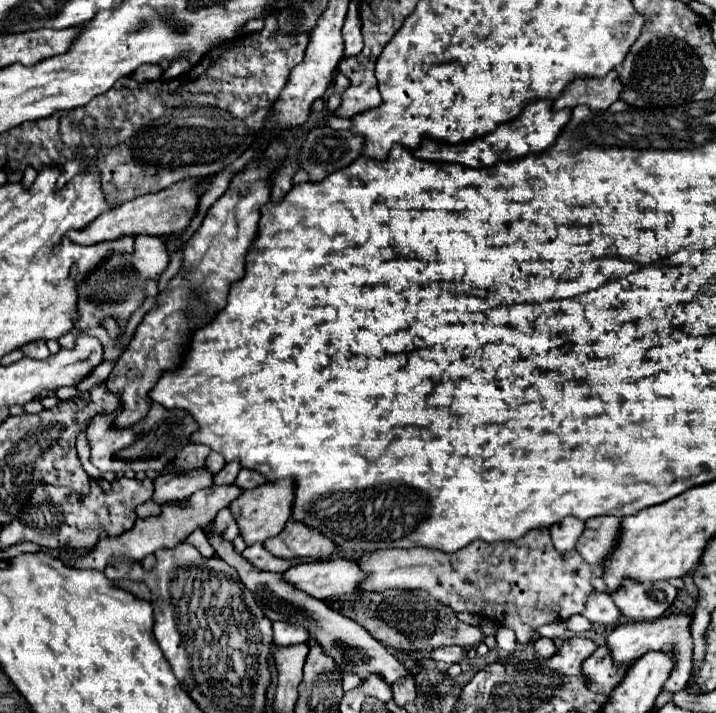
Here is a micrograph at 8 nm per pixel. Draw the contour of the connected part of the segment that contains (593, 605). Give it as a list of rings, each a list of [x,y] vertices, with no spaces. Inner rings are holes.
[[[593,592],[585,604],[585,612],[583,616],[589,622],[595,624],[607,624],[607,626],[615,626],[619,624],[621,612],[615,608],[615,604],[611,602],[609,594],[601,594],[601,592]]]

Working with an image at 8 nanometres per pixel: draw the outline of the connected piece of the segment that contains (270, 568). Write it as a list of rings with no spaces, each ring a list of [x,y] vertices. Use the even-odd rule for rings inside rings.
[[[253,544],[253,546],[247,546],[243,550],[243,558],[249,560],[257,570],[267,570],[267,572],[285,572],[291,564],[299,564],[299,562],[305,562],[305,560],[299,560],[299,558],[293,558],[293,562],[285,562],[283,558],[277,558],[273,554],[269,554],[263,544]]]

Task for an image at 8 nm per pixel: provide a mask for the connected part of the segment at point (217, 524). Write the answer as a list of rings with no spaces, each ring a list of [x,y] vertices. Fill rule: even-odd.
[[[227,508],[217,512],[211,528],[213,528],[213,534],[221,534],[229,542],[233,538],[237,538],[237,534],[239,534],[239,528],[237,528],[237,524],[235,524],[235,520],[233,520],[233,516],[231,516],[231,512]]]

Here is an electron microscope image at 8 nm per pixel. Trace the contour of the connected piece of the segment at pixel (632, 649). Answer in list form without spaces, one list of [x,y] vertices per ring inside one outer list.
[[[677,614],[677,616],[667,616],[667,618],[659,618],[653,622],[625,622],[619,624],[611,630],[611,634],[607,636],[607,646],[611,652],[611,658],[617,666],[625,666],[635,662],[637,658],[641,658],[645,652],[649,650],[675,650],[677,654],[677,668],[671,671],[669,680],[665,683],[663,691],[676,692],[684,689],[691,676],[691,662],[689,662],[689,646],[693,646],[689,642],[689,616],[687,614]]]

